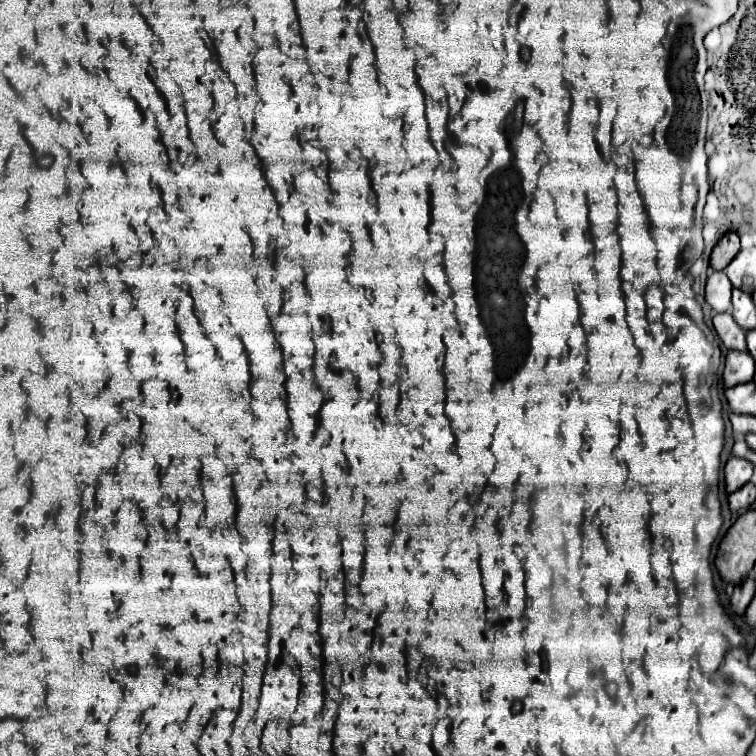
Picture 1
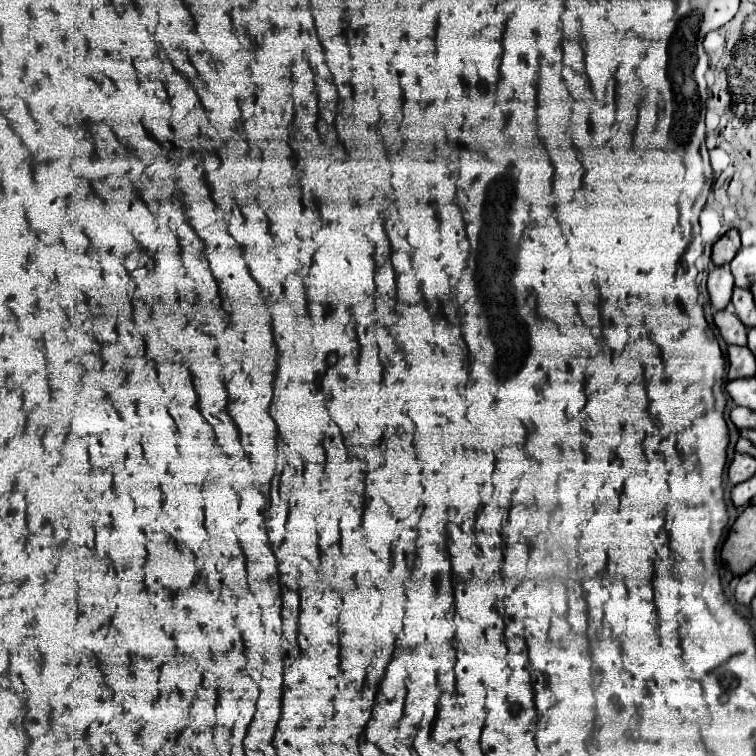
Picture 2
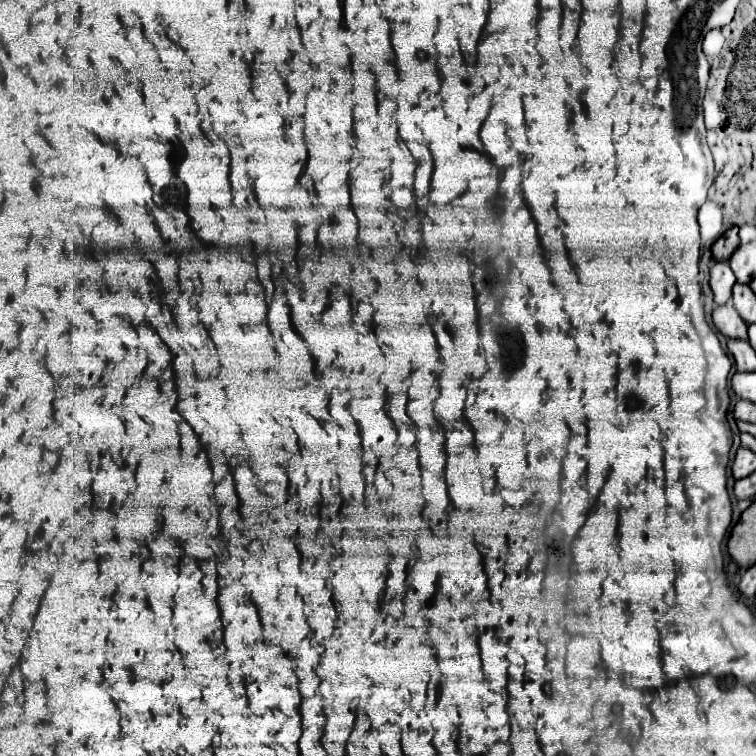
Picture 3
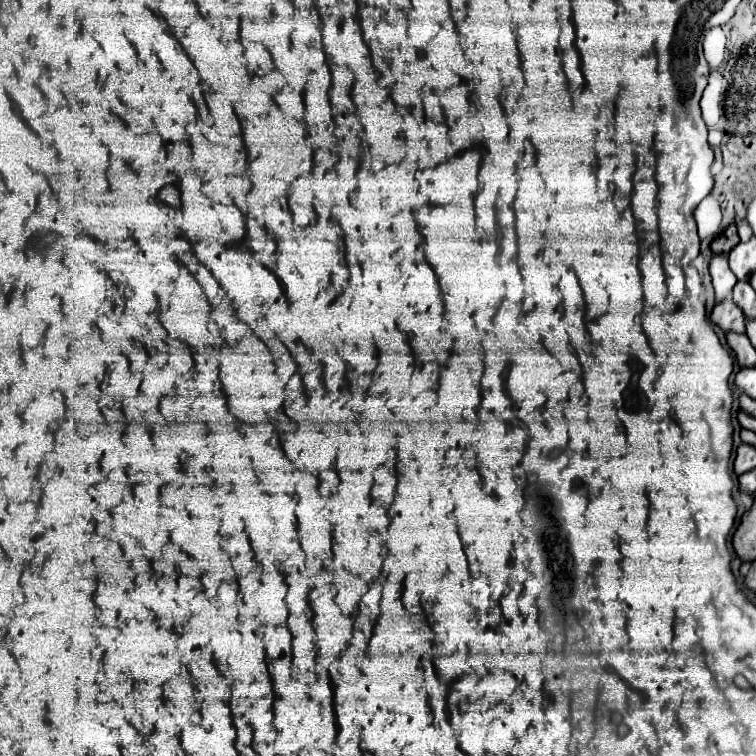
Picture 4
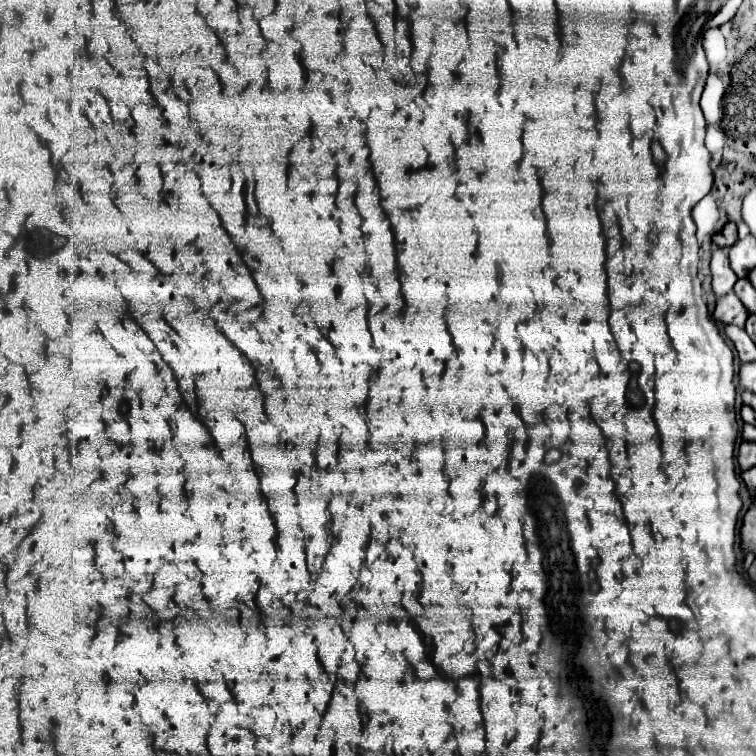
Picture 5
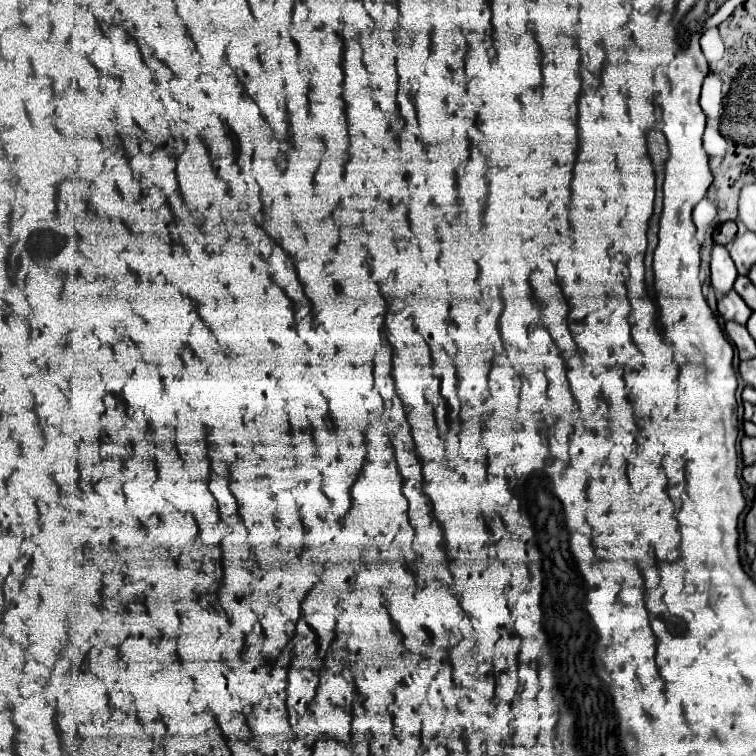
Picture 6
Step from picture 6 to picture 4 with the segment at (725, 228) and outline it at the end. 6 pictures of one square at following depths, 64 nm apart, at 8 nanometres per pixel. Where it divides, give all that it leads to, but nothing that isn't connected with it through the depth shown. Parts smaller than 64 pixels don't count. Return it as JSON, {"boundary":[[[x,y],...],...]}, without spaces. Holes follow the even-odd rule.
{"boundary":[[[730,224],[730,226],[712,242],[712,252],[714,252],[714,254],[726,254],[726,252],[730,252],[738,242],[740,242],[740,238],[738,238],[736,226]]]}

